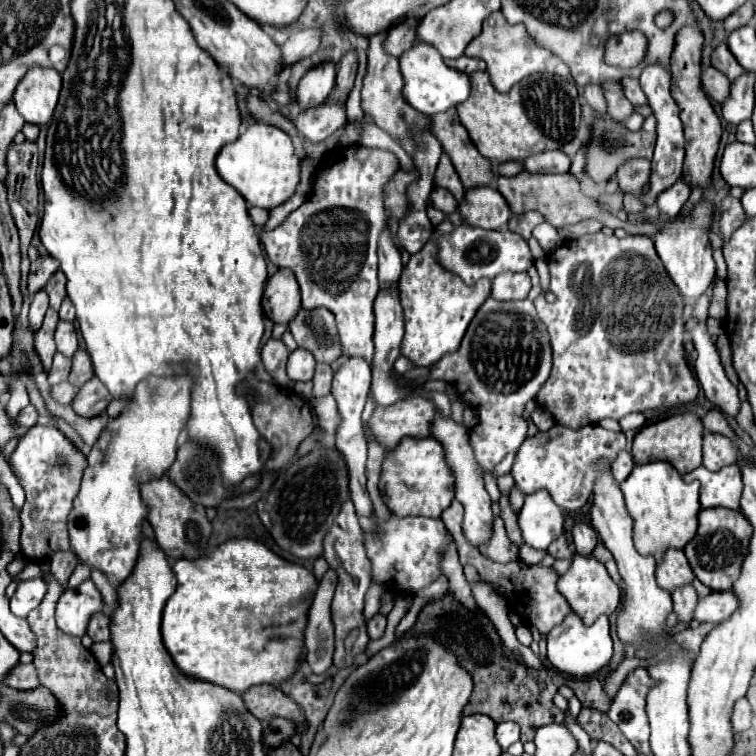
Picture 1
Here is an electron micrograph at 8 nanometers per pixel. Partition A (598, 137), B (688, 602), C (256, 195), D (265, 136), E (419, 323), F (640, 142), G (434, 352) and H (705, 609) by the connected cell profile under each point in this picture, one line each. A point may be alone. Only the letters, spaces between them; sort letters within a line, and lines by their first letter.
A F
B
C D
E G
H

